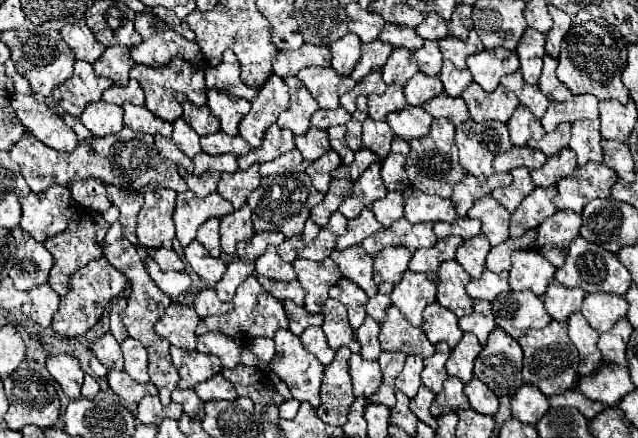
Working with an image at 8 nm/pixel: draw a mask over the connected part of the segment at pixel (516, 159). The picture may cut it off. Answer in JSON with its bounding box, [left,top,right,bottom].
[493,147,547,173]

